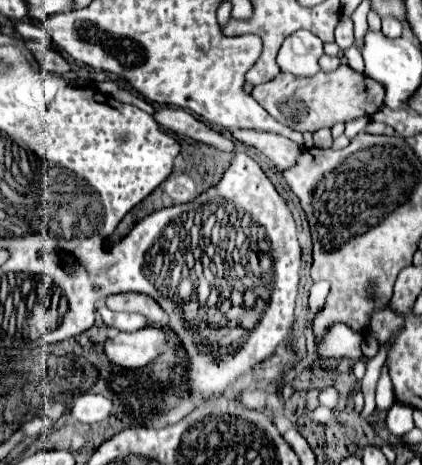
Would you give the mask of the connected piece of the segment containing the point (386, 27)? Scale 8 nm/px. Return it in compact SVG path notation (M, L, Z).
M383 17L383 33L387 37L401 37L403 35L403 25L395 17Z

